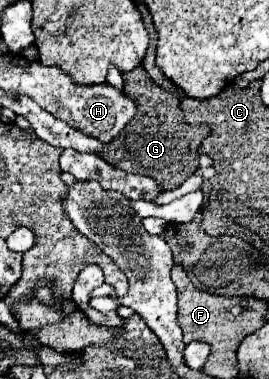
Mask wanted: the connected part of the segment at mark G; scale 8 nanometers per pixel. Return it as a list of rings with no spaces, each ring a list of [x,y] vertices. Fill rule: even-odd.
[[[143,66],[135,68],[135,72],[125,74],[125,94],[133,96],[137,102],[135,118],[121,130],[121,134],[109,142],[97,156],[101,156],[111,166],[143,174],[157,180],[161,190],[173,190],[185,182],[199,164],[199,146],[211,134],[209,126],[187,126],[183,122],[183,112],[179,108],[179,98],[171,92],[159,88]]]

